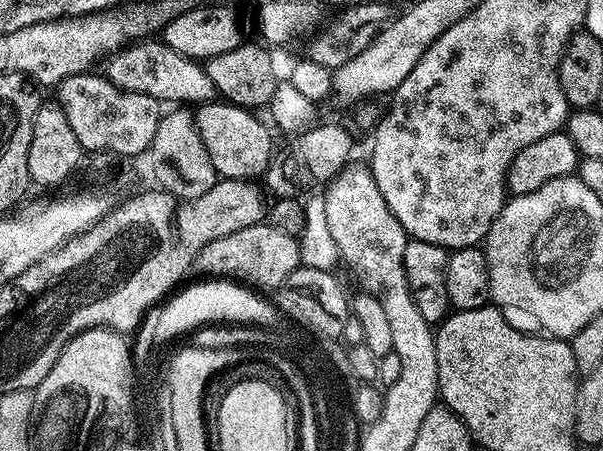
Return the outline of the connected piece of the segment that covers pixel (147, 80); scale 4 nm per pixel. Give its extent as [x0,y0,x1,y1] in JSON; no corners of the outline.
[106,38,217,106]

